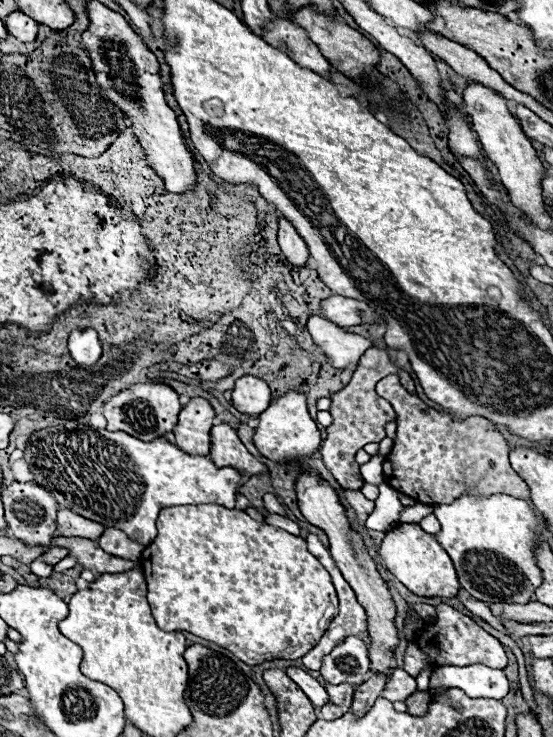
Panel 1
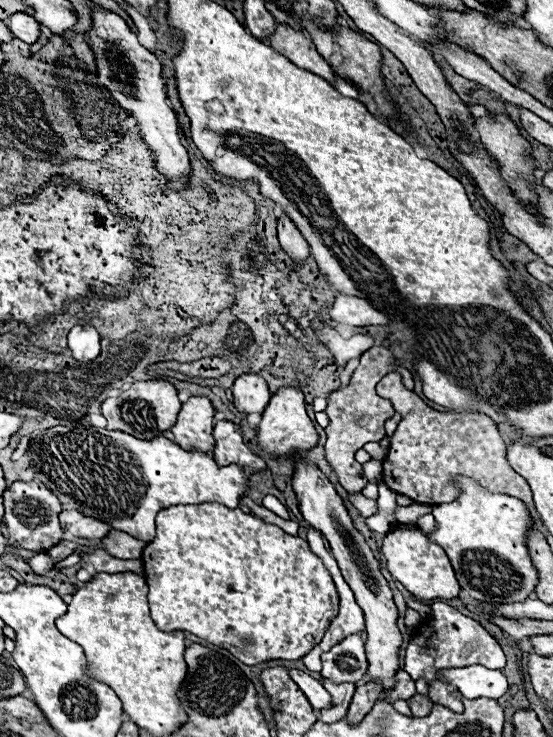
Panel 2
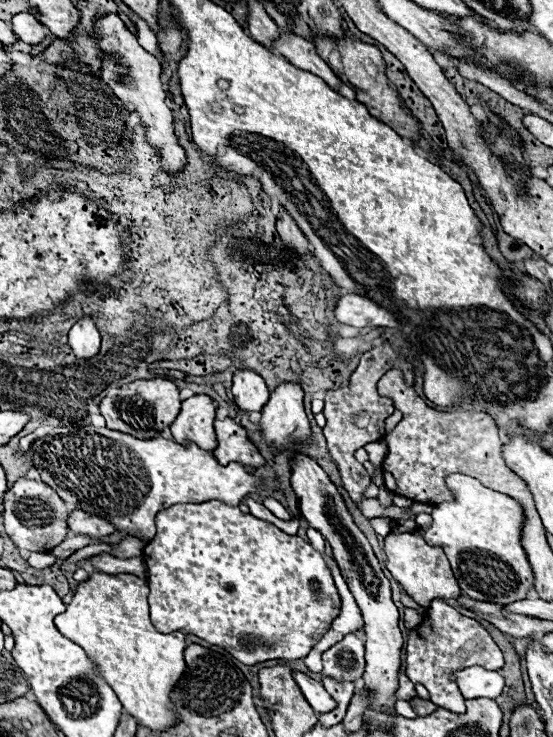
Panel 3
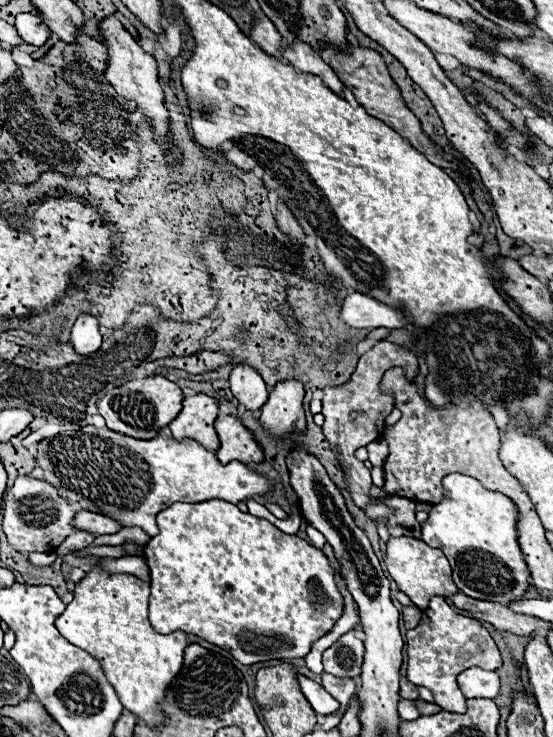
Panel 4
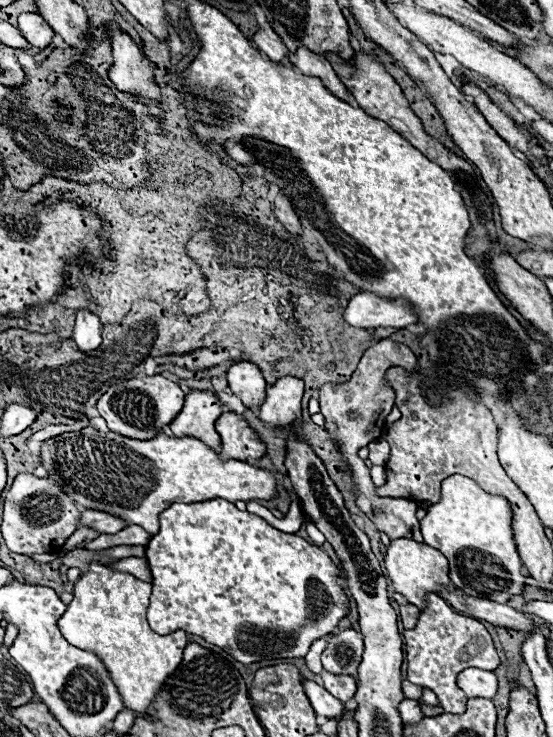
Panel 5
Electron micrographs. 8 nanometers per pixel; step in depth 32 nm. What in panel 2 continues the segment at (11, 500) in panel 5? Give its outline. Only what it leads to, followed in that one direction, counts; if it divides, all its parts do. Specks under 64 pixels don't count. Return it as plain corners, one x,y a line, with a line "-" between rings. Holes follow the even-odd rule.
14,482
4,490
4,506
6,506
6,528
12,540
16,540
26,550
48,550
64,538
58,514
62,512
62,504
58,498
38,482

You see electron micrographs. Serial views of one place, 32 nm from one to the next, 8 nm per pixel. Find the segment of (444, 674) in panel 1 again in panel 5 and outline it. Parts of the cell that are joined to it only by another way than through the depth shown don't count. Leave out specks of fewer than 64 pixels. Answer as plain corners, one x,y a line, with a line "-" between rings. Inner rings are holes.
466,668
458,674
458,686
468,698
494,698
498,692
498,678
488,670

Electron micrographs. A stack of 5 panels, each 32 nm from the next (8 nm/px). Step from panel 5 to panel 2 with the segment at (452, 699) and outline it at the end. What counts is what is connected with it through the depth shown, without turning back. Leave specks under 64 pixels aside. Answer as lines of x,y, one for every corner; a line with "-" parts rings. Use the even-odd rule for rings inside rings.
434,602
432,610
434,610
432,616
428,620
424,620
424,624
410,638
410,644
406,648
406,658
404,658
404,670
414,680
418,680
422,676
428,680
428,696
432,698
432,702
446,704
454,712
462,712
462,702
452,696
452,692
456,688
446,686
442,682
434,682
434,676
442,668
458,668
458,666
462,668
462,666
470,666
470,664
484,664
492,670
502,670
506,666
506,656
504,656
500,644
496,642
496,638
492,638
476,620
460,614
456,608
452,608
444,602

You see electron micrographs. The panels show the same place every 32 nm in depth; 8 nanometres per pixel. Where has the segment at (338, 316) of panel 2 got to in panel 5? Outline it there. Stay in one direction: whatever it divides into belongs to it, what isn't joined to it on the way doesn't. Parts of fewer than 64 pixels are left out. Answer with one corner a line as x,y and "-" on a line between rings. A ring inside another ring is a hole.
362,292
348,300
344,320
356,328
404,328
408,324
414,324
416,316
408,308
406,300
388,302
374,294

